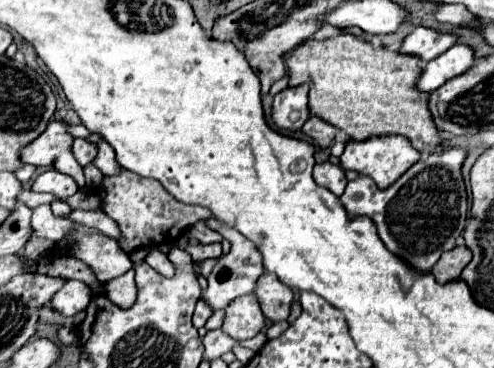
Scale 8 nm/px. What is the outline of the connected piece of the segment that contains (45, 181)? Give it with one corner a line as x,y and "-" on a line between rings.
50,169
50,171
36,177
36,181
32,185
32,191
50,193
54,197
70,197
78,191
78,185
74,183
74,179

